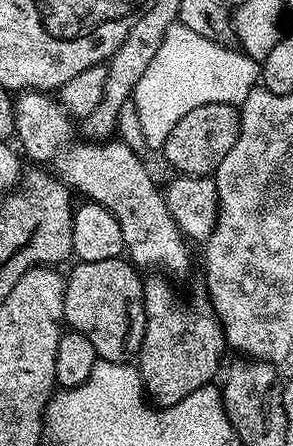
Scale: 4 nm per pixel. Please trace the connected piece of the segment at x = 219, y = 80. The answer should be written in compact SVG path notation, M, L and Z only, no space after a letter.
M174 22L170 29L166 29L166 37L158 53L150 65L146 65L146 73L142 73L138 85L132 89L131 106L136 106L136 123L140 126L140 135L148 147L163 148L166 137L190 109L198 109L198 105L210 105L211 103L231 103L239 105L246 101L246 97L257 90L260 79L261 64L251 59L239 49L233 49L223 43L208 40L201 34L194 33L186 25Z

